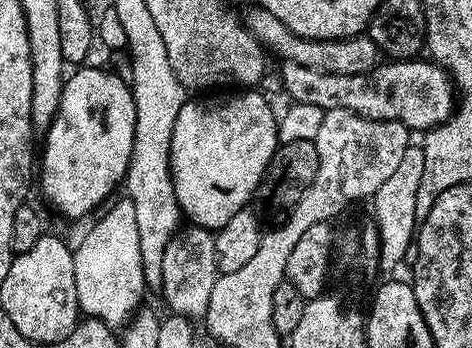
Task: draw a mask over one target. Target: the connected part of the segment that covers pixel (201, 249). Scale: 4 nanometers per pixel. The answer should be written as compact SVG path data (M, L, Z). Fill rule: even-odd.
M194 224L180 229L176 237L167 245L163 257L163 298L172 315L190 320L202 319L207 312L209 296L213 284L220 273L219 262L215 259L215 239L212 231ZM186 228L188 230L186 230Z

